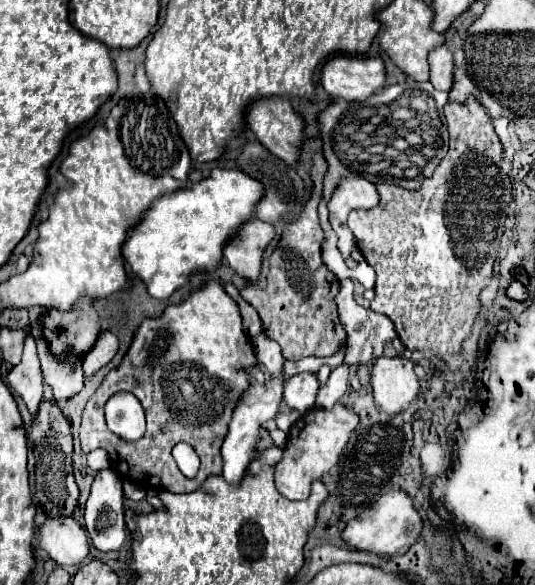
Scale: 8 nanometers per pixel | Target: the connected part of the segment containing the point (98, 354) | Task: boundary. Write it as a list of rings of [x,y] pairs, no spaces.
[[[101,331],[99,339],[95,341],[95,347],[91,347],[91,355],[87,355],[87,359],[83,359],[85,375],[89,377],[95,371],[99,371],[103,365],[107,365],[113,359],[115,353],[117,353],[117,347],[113,347],[113,333]]]

